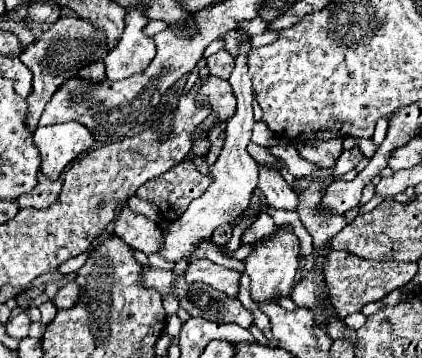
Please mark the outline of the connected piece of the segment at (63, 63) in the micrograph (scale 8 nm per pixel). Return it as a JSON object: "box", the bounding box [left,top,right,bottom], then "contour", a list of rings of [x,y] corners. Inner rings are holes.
{"box":[20,16,108,130],"contour":[[[60,16],[56,24],[52,24],[38,42],[34,42],[32,46],[28,46],[28,50],[20,56],[20,60],[32,70],[34,80],[32,80],[32,94],[26,98],[28,108],[30,108],[30,116],[26,120],[30,130],[38,128],[38,118],[46,106],[46,102],[52,98],[52,94],[58,90],[58,86],[68,80],[70,76],[76,76],[78,70],[94,60],[100,60],[108,54],[106,50],[106,38],[96,32],[96,28],[92,24],[88,24],[82,18],[76,16]],[[42,48],[54,48],[48,52],[42,52]]]}

